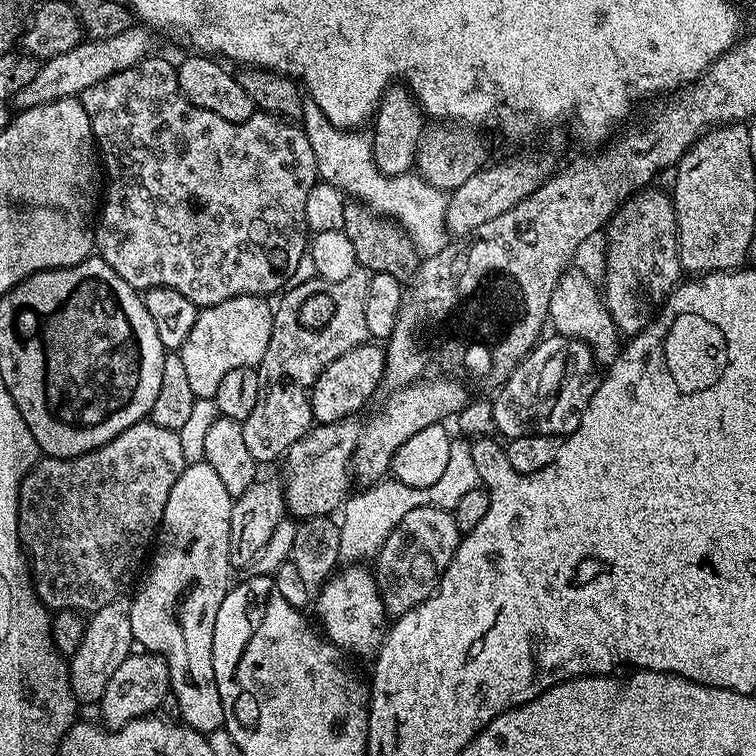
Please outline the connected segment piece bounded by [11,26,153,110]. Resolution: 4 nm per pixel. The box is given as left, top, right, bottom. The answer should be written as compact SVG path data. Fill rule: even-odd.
M133 26L122 30L122 34L114 34L114 38L102 38L101 40L85 39L74 50L66 50L66 54L51 56L50 59L41 63L38 74L34 74L34 82L29 82L23 90L18 90L11 99L13 105L17 104L17 109L23 110L32 108L35 104L49 104L55 100L67 100L69 98L79 97L90 86L94 86L98 81L110 78L110 74L118 74L138 62L149 59L152 48L153 33L144 26Z

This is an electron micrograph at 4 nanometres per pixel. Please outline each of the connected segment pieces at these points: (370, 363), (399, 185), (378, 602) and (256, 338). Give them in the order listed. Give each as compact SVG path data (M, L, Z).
M365 342L354 350L346 350L346 354L342 354L342 358L334 358L334 362L330 362L330 366L326 366L326 370L322 370L322 374L312 387L313 421L316 424L337 424L339 420L347 420L360 414L356 412L362 411L367 406L368 399L379 390L380 383L385 383L384 354L385 349L379 343Z
M304 104L302 127L314 149L316 171L323 183L333 184L353 201L397 221L421 253L431 254L444 247L449 197L441 189L430 186L418 174L386 176L381 173L372 157L371 139L367 135L359 136L361 133L356 130L335 128L316 104Z
M348 566L343 570L337 571L332 579L319 589L317 598L314 600L314 608L316 604L316 616L320 619L319 627L322 629L323 635L331 640L337 648L345 653L353 652L356 656L371 657L373 653L380 647L380 643L384 640L386 631L386 613L384 611L384 598L376 585L376 578L371 567L368 566Z
M263 295L235 296L197 311L194 330L190 330L186 342L178 350L186 366L186 378L197 398L213 399L218 384L230 370L238 367L256 368L259 365L266 354L266 346L270 346L274 315L273 305L268 305L264 300L267 299Z

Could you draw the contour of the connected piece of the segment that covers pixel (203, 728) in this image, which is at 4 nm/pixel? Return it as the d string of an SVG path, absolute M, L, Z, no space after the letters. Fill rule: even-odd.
M203 462L189 464L174 482L170 498L166 498L164 521L154 537L154 547L147 565L148 577L144 585L131 597L131 629L133 638L142 642L146 652L162 654L168 664L168 686L179 701L180 720L196 732L205 734L224 726L222 698L218 694L218 682L214 678L214 618L218 618L218 606L226 598L230 587L230 514L234 498L222 486L218 474Z

